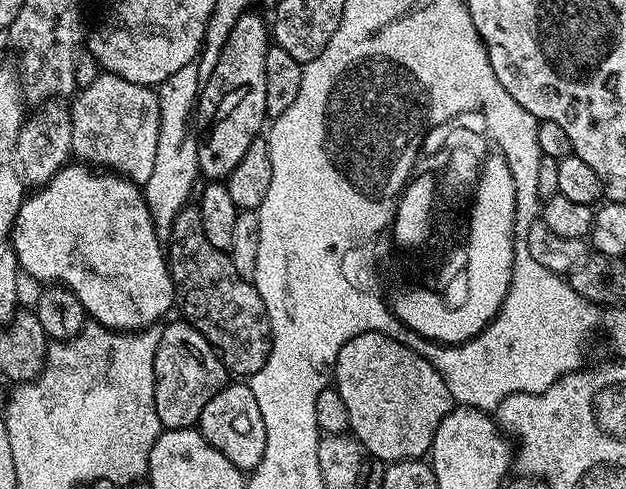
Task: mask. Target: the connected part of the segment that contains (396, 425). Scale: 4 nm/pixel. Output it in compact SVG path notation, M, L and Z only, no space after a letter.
M367 331L342 345L334 368L334 386L350 413L351 434L371 458L387 465L403 459L419 459L432 450L434 433L454 406L438 369L404 343L394 341L381 331Z

